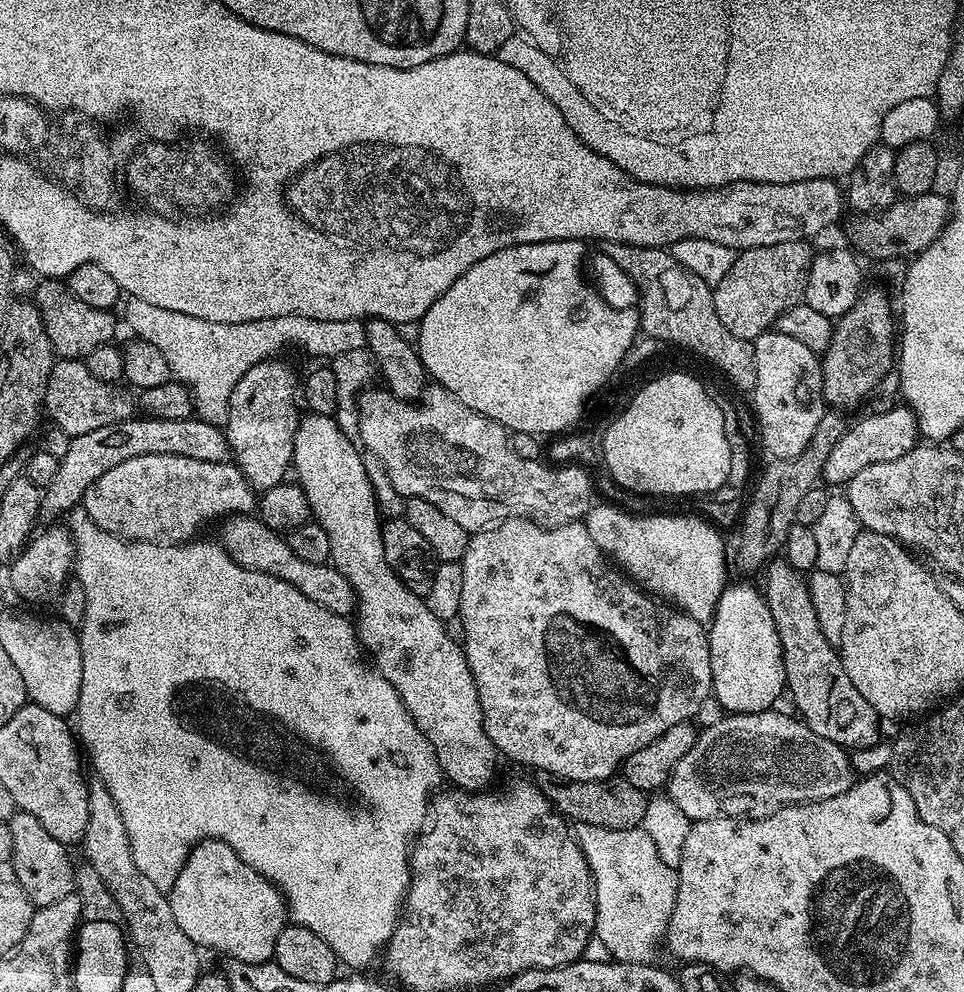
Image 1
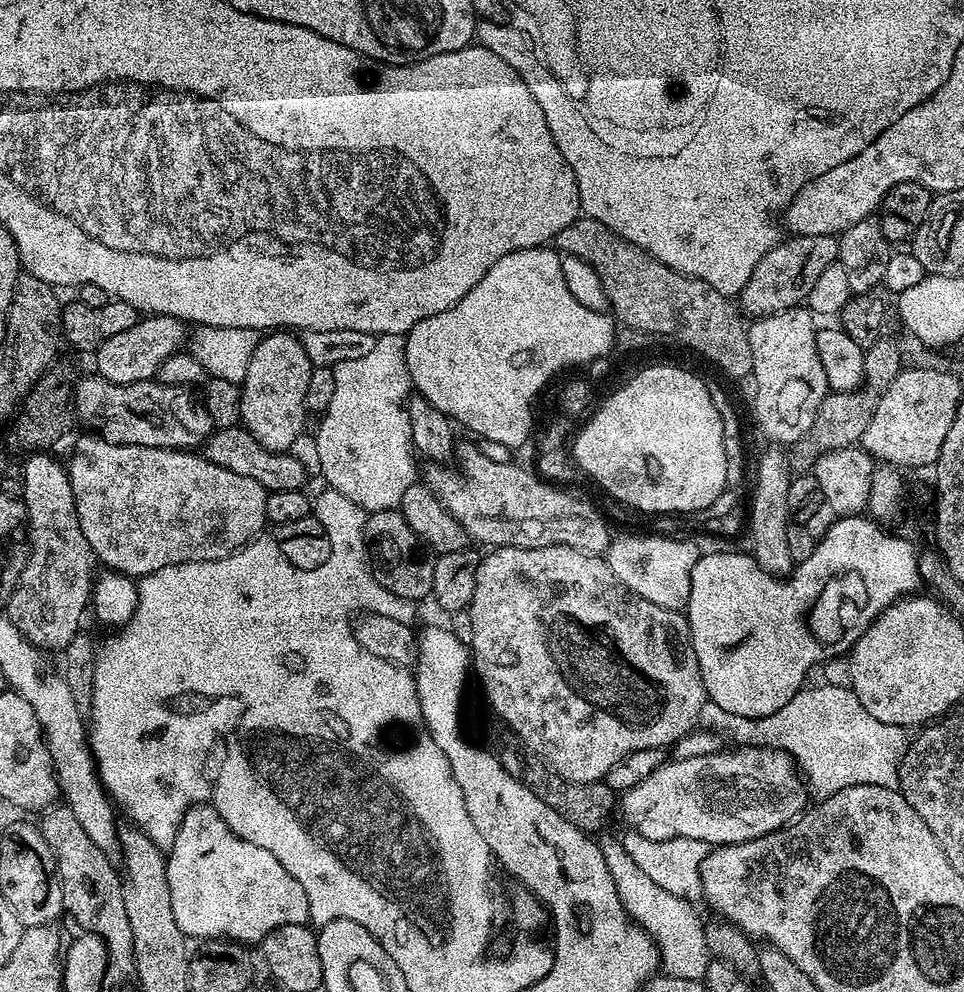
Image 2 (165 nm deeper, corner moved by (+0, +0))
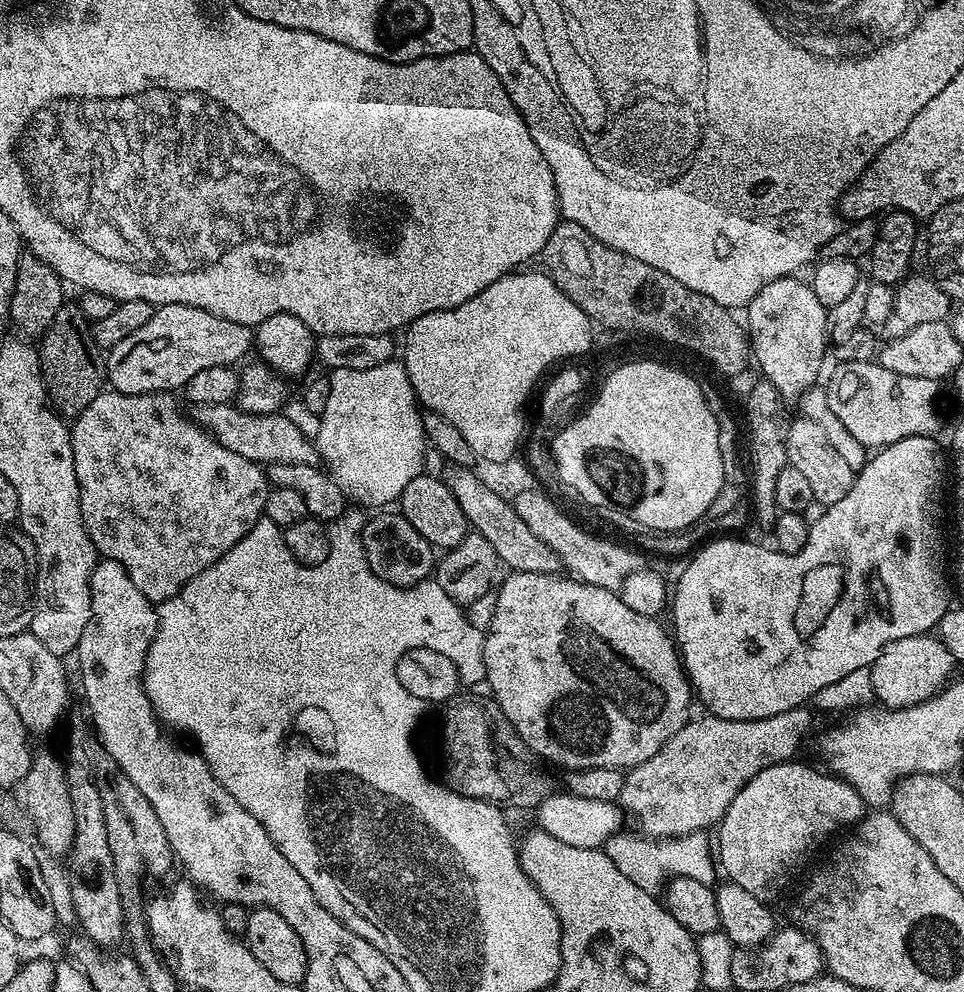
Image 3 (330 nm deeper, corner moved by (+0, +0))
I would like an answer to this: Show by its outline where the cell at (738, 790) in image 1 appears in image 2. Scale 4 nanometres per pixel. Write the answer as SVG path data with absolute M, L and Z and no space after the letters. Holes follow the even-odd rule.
M736 746L733 752L717 750L694 758L669 759L650 778L642 778L638 786L623 793L618 804L619 815L628 819L628 828L642 838L673 840L694 838L710 846L750 842L793 823L809 807L810 793L792 757L777 748Z

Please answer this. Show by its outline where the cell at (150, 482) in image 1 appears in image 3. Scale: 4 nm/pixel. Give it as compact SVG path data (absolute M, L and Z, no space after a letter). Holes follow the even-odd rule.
M103 390L97 394L90 406L86 406L70 424L74 470L80 487L80 509L82 510L82 522L86 526L86 534L92 540L97 553L103 559L113 560L122 565L126 574L130 574L130 582L134 582L134 586L138 586L138 590L142 590L145 598L151 600L156 606L163 600L174 598L174 594L178 594L182 586L186 586L186 582L190 582L199 572L206 570L214 562L218 562L218 558L222 558L226 550L233 548L260 521L264 515L264 503L270 487L265 469L261 465L242 458L242 454L230 454L230 450L226 450L226 446L219 444L199 423L191 424L180 413L176 398L175 395L162 392L131 396L121 392Z

